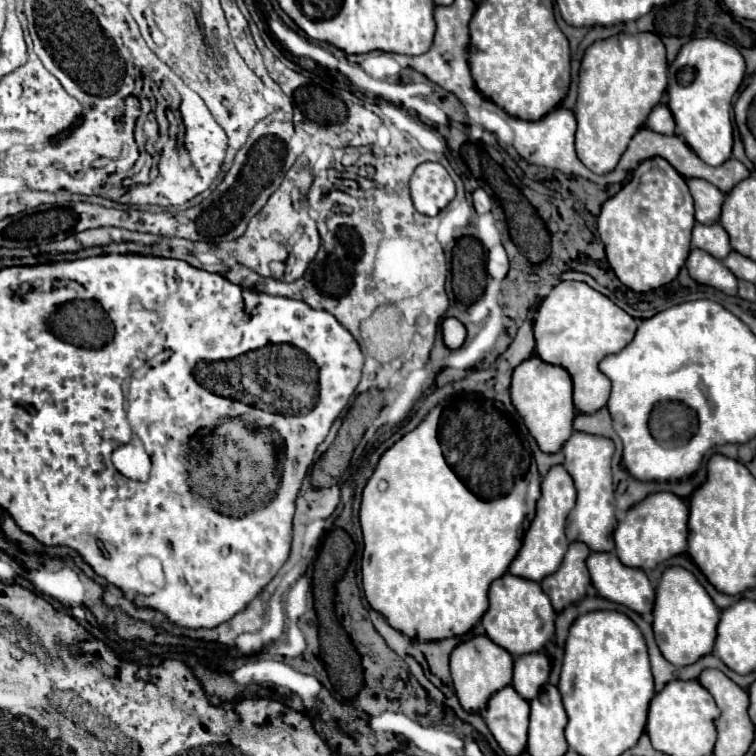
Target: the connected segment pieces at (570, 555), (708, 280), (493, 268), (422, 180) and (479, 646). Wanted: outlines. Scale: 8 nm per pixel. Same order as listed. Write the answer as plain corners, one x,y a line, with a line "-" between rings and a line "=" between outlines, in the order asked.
574,541
570,543
560,569
542,579
542,589
550,595
550,601
556,611
580,601
586,595
590,575
586,569
586,557
590,555
588,545
=
694,247
688,255
686,267
694,281
716,287
716,289
724,291
726,295
736,295
738,279
734,277
734,273
730,269
726,269
722,265
720,259
714,259
710,253
=
496,245
488,251
488,273
494,279
504,279
508,273
508,257
502,245
=
422,163
410,177
414,207
424,215
438,215
456,195
454,181
440,163
=
476,635
460,643
450,655
450,671
462,707
466,711
480,711
488,703
488,697
492,693
512,683
512,665
514,665
512,655
508,651
502,651
502,647
498,647
486,635

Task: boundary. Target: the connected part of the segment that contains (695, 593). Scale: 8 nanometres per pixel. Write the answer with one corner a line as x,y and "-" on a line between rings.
678,565
664,569
656,587
652,629
662,655
670,663
674,663
676,667
684,667
696,663
702,655
710,653
716,639
714,631
718,625
718,615
720,609
714,605
712,597
706,593
706,589
698,583
698,579
688,569

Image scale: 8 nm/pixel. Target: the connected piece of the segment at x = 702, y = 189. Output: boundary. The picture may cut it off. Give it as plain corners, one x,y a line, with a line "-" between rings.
688,179
690,193
694,197
696,207
696,221
698,223
714,223
720,219
724,193
704,179

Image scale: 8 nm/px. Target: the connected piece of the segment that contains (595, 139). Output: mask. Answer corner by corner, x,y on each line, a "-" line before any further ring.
648,31
636,33
636,35
618,33
614,37
594,41
586,49
582,65
580,65
580,73
578,73
578,101
576,101
574,115
578,121
576,153
578,153
578,159
590,171
602,175
602,173
612,171
618,165
620,155
626,151
634,133
640,127
644,127
648,113
652,111
652,107
656,107
660,103
660,99
666,91
666,83
668,83
666,71
668,71
666,49
656,33
648,33

